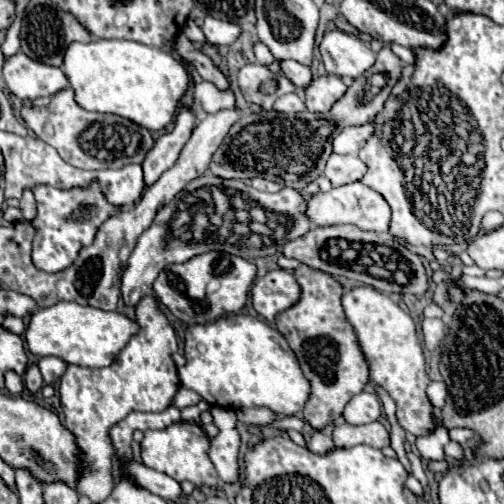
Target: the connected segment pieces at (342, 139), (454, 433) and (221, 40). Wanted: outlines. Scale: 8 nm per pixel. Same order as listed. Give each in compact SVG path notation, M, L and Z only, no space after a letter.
M364 124L360 128L344 128L338 136L332 140L332 150L336 154L356 154L368 136L372 136L372 124Z
M452 428L450 430L450 438L456 440L456 442L460 442L460 444L464 444L464 442L476 438L476 432L472 432L470 428Z
M208 16L204 20L202 32L204 32L204 36L208 38L210 44L214 44L214 46L230 46L240 36L242 28L238 24L222 22L222 20L216 20L216 18Z

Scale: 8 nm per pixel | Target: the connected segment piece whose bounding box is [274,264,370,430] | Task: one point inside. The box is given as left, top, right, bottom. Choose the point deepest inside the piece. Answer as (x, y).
(324, 342)

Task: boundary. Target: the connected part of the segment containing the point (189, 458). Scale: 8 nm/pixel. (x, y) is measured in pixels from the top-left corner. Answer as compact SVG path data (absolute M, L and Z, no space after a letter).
M176 422L164 430L146 430L142 440L142 464L158 472L166 472L178 482L190 480L196 486L216 486L218 474L208 458L208 438L198 424Z

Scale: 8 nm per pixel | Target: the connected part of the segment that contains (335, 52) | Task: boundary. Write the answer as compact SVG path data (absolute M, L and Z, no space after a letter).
M342 30L326 32L320 42L322 62L328 74L358 78L372 64L376 54L368 44L364 44L354 34L346 34Z

